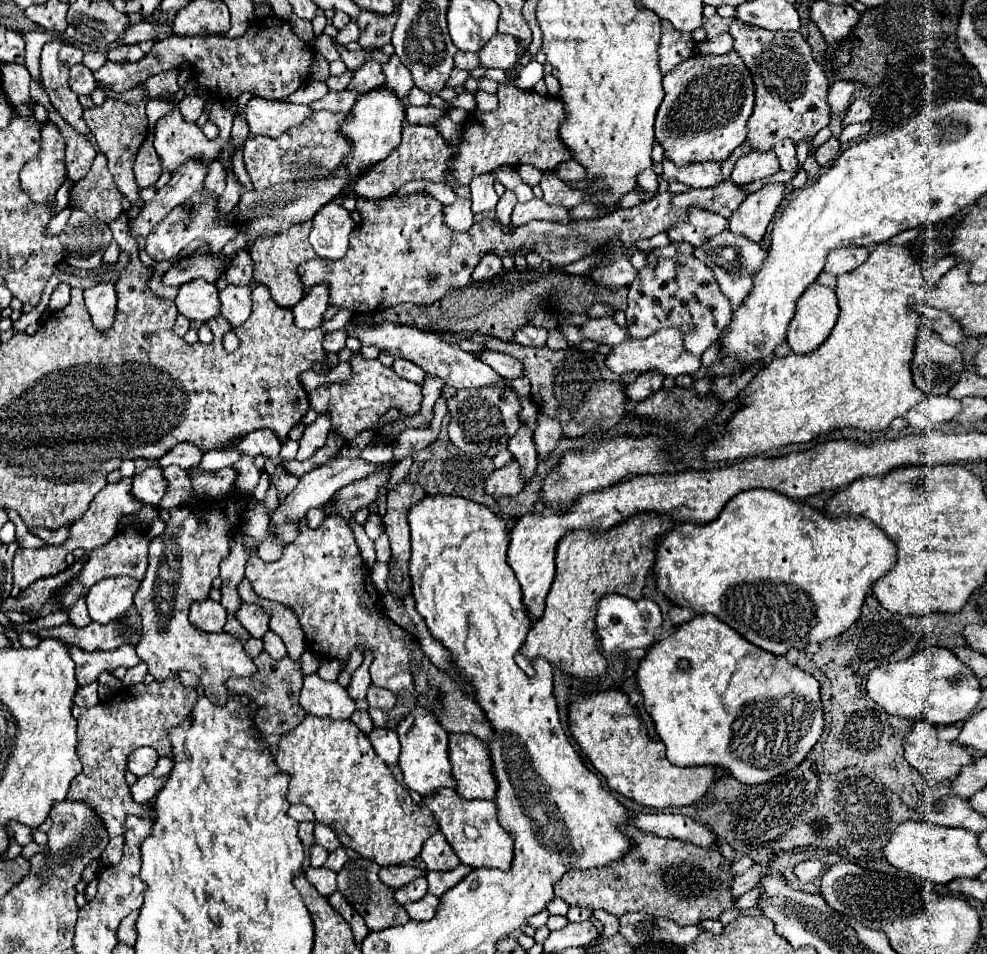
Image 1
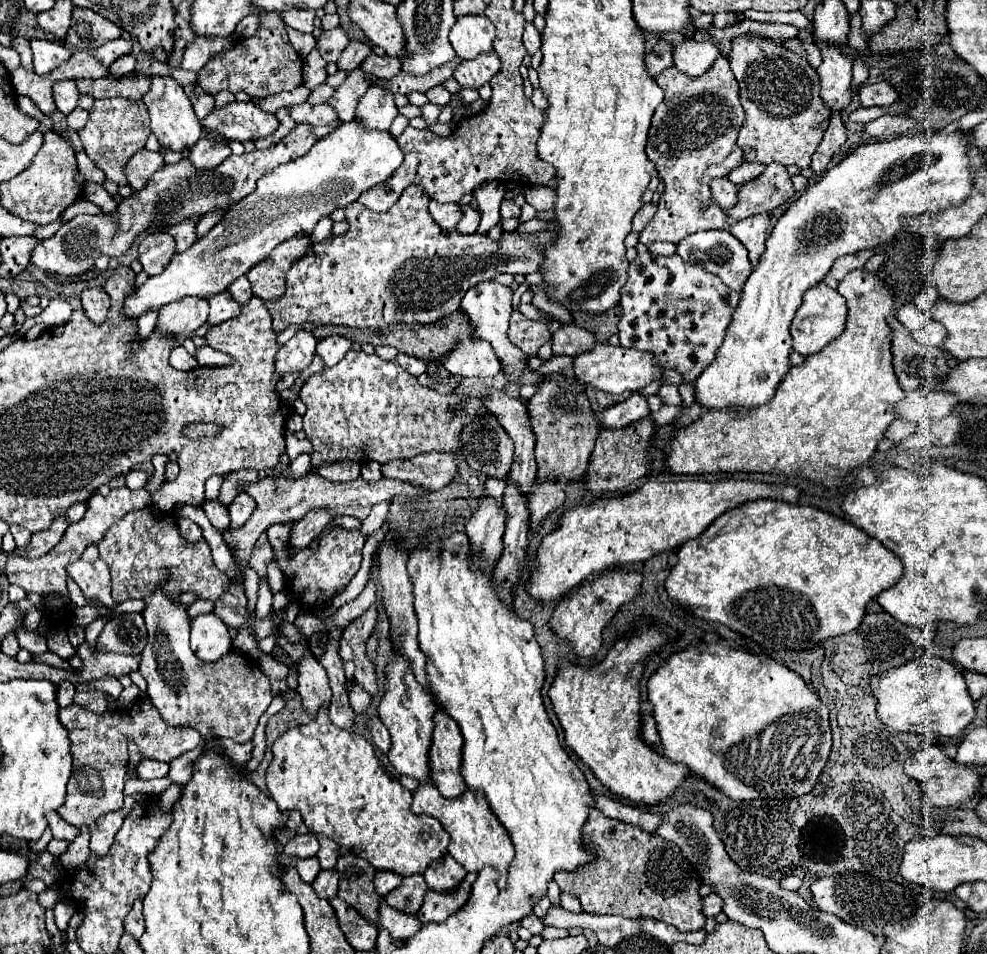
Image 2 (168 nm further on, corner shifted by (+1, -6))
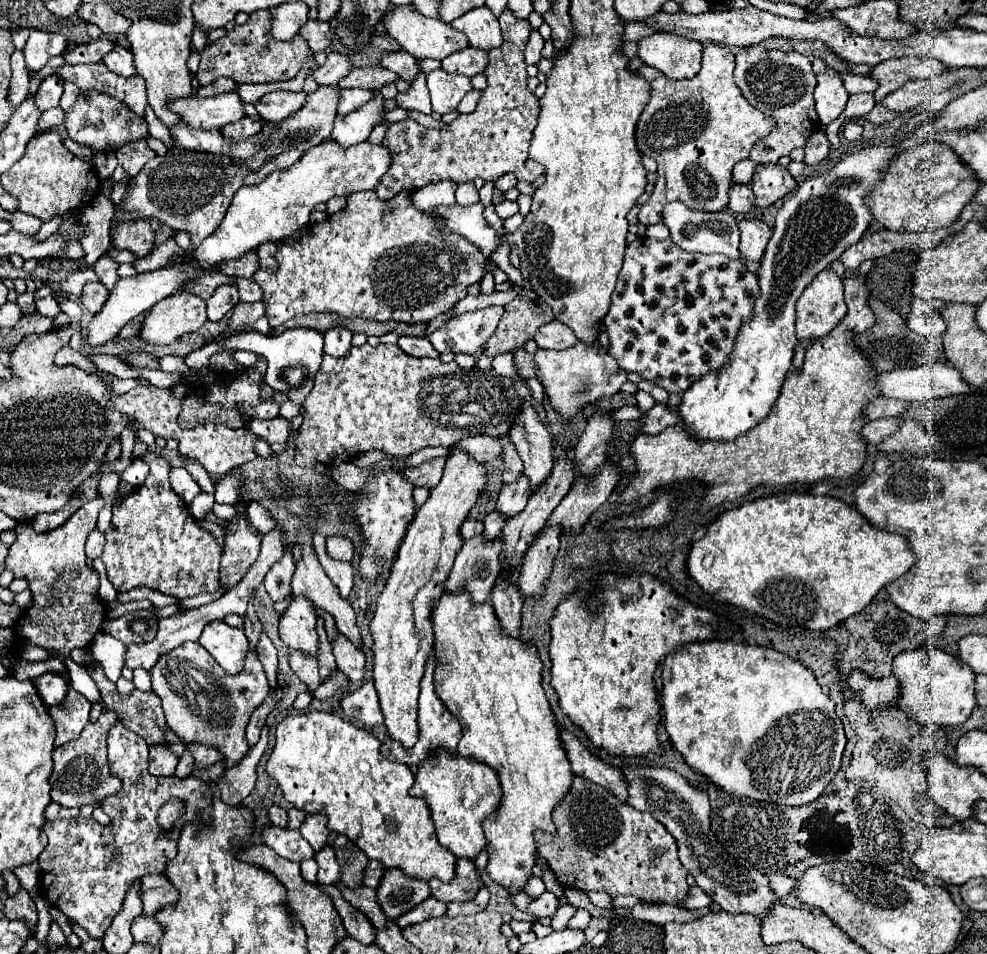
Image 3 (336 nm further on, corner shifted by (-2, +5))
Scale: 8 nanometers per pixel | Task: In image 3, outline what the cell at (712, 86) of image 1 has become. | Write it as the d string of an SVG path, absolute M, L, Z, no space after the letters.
M708 44L702 50L702 70L690 80L662 80L654 68L640 66L638 76L650 80L650 102L636 124L636 146L658 164L658 180L648 202L640 206L638 220L646 226L658 224L666 204L680 200L688 208L720 212L728 206L732 168L748 158L758 140L774 130L772 116L752 108L738 90L734 76L734 54L726 46Z

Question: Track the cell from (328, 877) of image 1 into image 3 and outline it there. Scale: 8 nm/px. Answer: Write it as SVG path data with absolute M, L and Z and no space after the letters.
M324 846L322 850L318 850L314 854L314 860L318 862L318 882L320 884L336 884L340 880L338 876L338 862L336 862L336 854L330 846Z

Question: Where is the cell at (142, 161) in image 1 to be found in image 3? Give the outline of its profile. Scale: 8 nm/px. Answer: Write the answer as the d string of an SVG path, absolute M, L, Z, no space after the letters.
M138 140L138 142L128 142L124 146L120 146L116 150L116 158L118 158L118 164L130 174L138 174L140 168L150 160L154 158L156 152L152 152L144 140Z

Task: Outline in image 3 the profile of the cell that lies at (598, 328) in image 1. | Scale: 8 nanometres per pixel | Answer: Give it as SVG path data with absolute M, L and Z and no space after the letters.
M552 320L550 324L542 326L536 336L534 336L534 342L538 348L546 350L546 348L552 348L552 350L564 350L564 348L570 348L578 342L578 338L574 336L574 332L570 332L570 328L566 328L562 322L558 320Z

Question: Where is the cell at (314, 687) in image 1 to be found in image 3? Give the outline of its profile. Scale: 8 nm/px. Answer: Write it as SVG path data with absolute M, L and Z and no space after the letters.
M294 596L286 612L280 616L280 636L286 646L300 648L306 654L316 654L316 606L306 596Z

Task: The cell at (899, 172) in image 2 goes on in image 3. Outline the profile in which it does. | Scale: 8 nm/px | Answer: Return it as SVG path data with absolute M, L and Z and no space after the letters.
M890 142L864 148L840 160L830 172L806 180L786 198L776 214L778 220L758 272L762 296L754 306L752 320L740 328L730 364L718 372L706 374L682 394L676 412L692 438L728 442L758 426L770 414L786 374L792 368L798 342L794 330L794 304L812 278L858 242L874 220L866 208L864 196L874 188L878 176L882 176L882 168L894 160L894 152L898 152L898 146Z

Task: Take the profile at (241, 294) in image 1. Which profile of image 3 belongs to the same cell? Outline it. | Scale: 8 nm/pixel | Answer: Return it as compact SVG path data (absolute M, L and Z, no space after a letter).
M220 286L208 300L208 318L218 322L238 304L238 288L236 286Z

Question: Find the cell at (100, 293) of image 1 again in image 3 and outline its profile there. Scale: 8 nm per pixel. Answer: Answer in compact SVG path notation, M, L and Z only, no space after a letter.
M88 282L82 290L82 296L80 296L80 302L82 306L88 310L88 312L98 312L98 308L102 308L102 304L106 302L106 296L108 296L108 288L100 282Z

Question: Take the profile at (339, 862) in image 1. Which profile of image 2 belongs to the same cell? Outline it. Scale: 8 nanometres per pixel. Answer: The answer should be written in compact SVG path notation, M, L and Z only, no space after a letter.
M317 835L317 839L319 839L319 845L321 845L319 855L317 855L321 869L335 869L337 859L339 859L339 845L333 839L321 837L321 835Z

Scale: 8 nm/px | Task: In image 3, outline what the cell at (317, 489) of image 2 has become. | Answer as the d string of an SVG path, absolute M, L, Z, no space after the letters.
M434 458L434 460L426 462L426 464L416 466L416 468L408 468L406 474L414 480L416 486L434 488L440 482L440 478L442 478L444 464L446 464L446 458Z

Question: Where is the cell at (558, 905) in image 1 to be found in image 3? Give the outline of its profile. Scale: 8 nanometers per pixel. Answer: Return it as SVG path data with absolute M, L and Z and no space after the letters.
M530 876L530 878L528 878L528 882L526 882L526 886L524 886L524 892L534 900L534 898L538 898L540 894L544 894L544 892L546 892L546 886L544 886L544 882L542 882L540 878Z

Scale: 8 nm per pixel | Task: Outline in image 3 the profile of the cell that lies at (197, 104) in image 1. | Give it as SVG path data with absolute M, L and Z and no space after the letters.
M218 78L210 86L200 86L196 94L198 96L218 96L224 92L238 92L238 84L234 80L228 80L228 78Z

